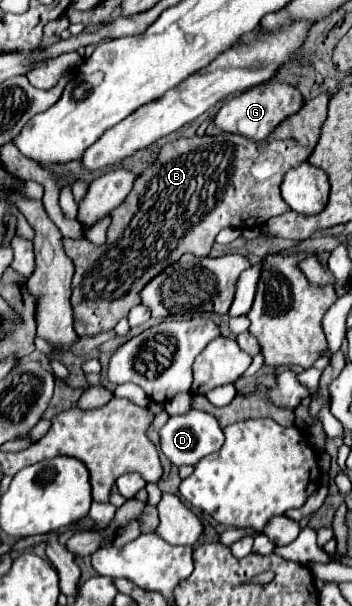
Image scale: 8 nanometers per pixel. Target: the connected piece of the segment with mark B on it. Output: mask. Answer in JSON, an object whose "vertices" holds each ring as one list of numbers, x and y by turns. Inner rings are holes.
{"vertices":[[319,94,317,98,305,102,299,112,281,120,269,136,257,146,257,142,237,136,237,134,217,134,217,136,193,136,179,138,161,148,161,154,153,166,149,166,133,184,133,190,123,200,123,204,111,212,111,228,107,234,107,242,103,246,93,246,89,240,71,240,65,238,63,246,69,258,75,264,73,276,73,294,71,304,75,310,75,332,81,338,97,336,101,332,111,332,121,318,127,318,129,310,137,306,141,288,157,276,165,266,177,262,181,254,191,252,195,256,207,256,215,236,227,228,253,228,263,226,271,216,279,216,289,210,283,204,279,194,279,186,283,182,283,174,291,168,309,160,317,146,317,138,321,136,321,126,325,122,327,106,331,94]]}

